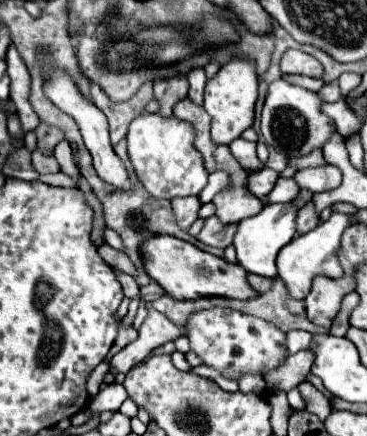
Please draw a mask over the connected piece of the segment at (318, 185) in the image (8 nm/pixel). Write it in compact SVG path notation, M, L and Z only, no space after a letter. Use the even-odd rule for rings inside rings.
M321 165L315 169L301 169L293 177L301 189L311 193L331 191L341 185L341 171L335 165Z

